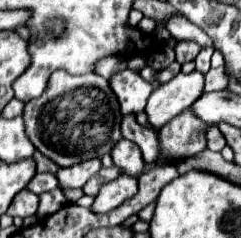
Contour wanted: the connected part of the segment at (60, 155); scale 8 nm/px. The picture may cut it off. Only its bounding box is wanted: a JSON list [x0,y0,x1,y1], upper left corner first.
[23,71,123,167]

